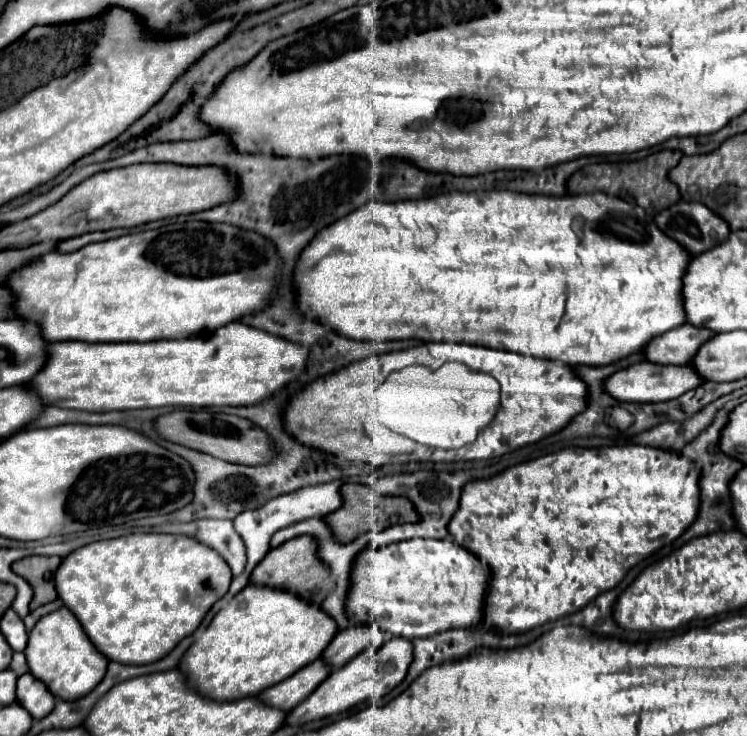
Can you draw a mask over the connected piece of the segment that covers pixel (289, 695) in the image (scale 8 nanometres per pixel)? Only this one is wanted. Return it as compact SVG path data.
M317 658L315 662L307 664L297 674L293 674L291 678L261 692L259 698L271 706L277 706L289 712L299 702L303 702L303 698L307 698L307 694L311 694L311 690L315 690L315 686L319 686L319 682L323 682L331 674L331 670L333 668L327 666L323 658Z

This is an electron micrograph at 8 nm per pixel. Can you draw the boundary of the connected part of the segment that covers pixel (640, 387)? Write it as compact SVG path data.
M639 362L629 368L623 368L619 372L613 372L605 380L605 392L611 398L615 398L617 402L665 402L665 400L673 400L673 398L685 394L687 390L695 388L697 384L701 384L701 378L699 378L699 374L695 374L695 370L691 370L689 364L659 366L659 364L651 364L651 362Z

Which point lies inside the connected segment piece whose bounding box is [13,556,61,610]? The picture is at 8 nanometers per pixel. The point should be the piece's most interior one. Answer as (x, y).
(38, 570)

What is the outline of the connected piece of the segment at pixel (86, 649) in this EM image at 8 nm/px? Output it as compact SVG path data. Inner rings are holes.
M65 606L45 614L35 624L29 634L25 656L31 674L35 674L35 678L39 678L53 692L53 696L61 700L79 700L89 694L103 680L109 664L109 660L99 654L95 646L91 646L91 640L83 634L79 620Z

